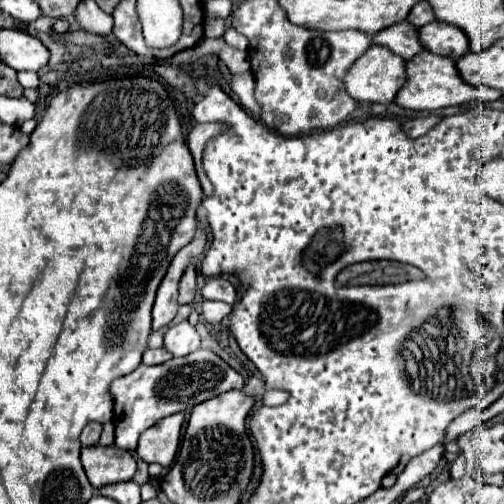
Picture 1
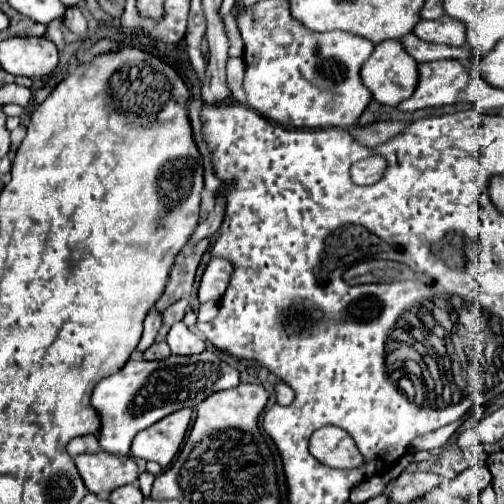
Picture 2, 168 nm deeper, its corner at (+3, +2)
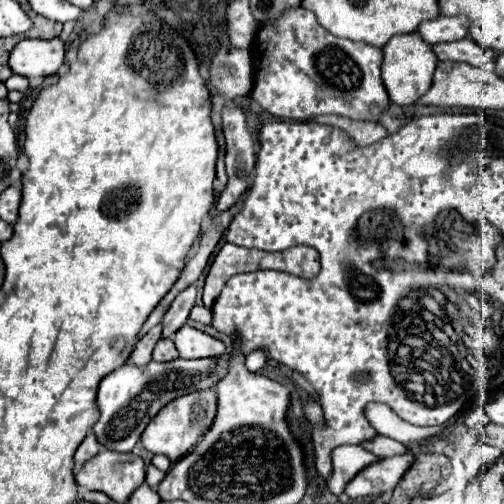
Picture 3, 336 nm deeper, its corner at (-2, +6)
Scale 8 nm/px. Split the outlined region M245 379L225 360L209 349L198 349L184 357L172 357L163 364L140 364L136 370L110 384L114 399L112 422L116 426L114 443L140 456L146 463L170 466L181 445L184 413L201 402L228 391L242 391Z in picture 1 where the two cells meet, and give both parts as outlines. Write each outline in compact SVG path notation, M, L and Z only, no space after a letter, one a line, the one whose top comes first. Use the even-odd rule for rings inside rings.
M212 347L198 349L184 357L172 357L163 364L147 366L141 363L136 370L114 379L110 384L114 399L111 420L116 426L114 443L134 453L141 434L161 418L177 412L185 413L197 404L225 392L242 391L244 384L244 377L217 356Z
M177 412L158 420L141 434L134 454L146 463L157 463L163 468L170 466L179 453L184 417L183 412Z

